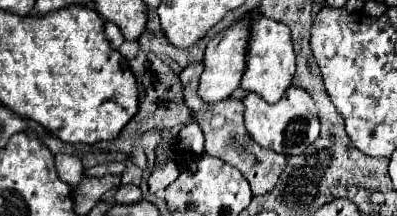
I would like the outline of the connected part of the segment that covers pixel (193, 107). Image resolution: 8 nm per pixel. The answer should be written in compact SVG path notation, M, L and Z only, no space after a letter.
M192 63L190 67L186 67L180 73L180 79L182 79L182 85L184 85L186 105L194 113L194 119L204 133L204 153L212 155L212 157L218 157L218 159L230 163L232 167L238 167L238 171L242 171L242 175L250 183L254 195L268 193L276 185L280 173L284 171L286 157L278 155L278 153L274 153L266 147L260 147L258 143L254 143L250 139L250 135L246 133L246 127L244 127L244 103L240 99L228 97L228 99L218 101L214 105L204 103L198 95L200 75L202 75L202 63Z

